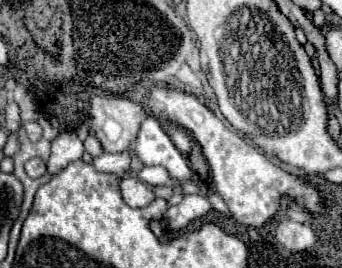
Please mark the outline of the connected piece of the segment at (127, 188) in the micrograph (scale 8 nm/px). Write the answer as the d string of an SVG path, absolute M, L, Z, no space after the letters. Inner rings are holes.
M124 173L120 177L120 191L122 191L122 197L124 201L130 205L130 207L146 207L154 201L154 191L152 187L148 187L146 183L142 185L136 177L132 177L130 173Z

